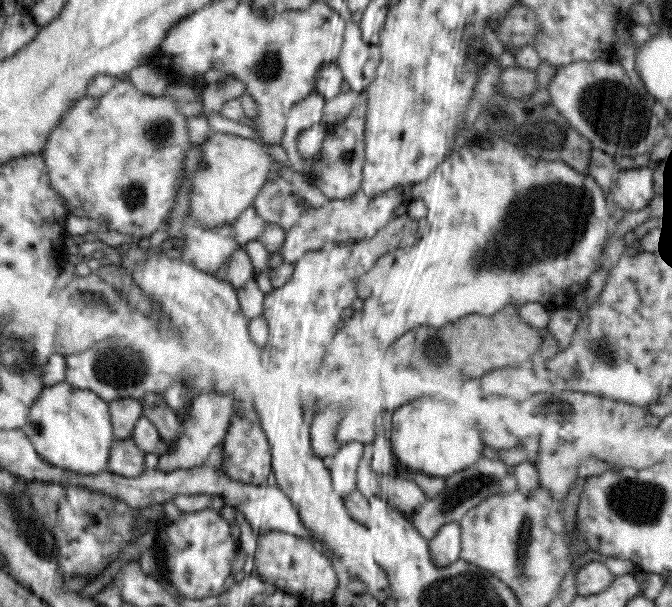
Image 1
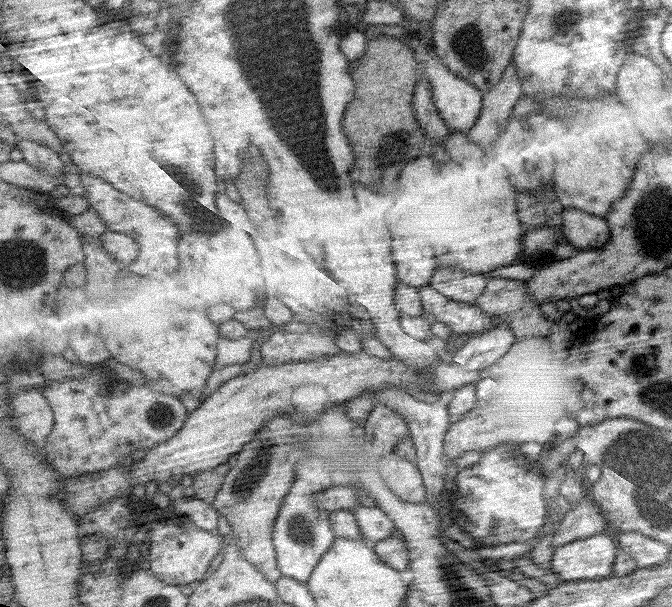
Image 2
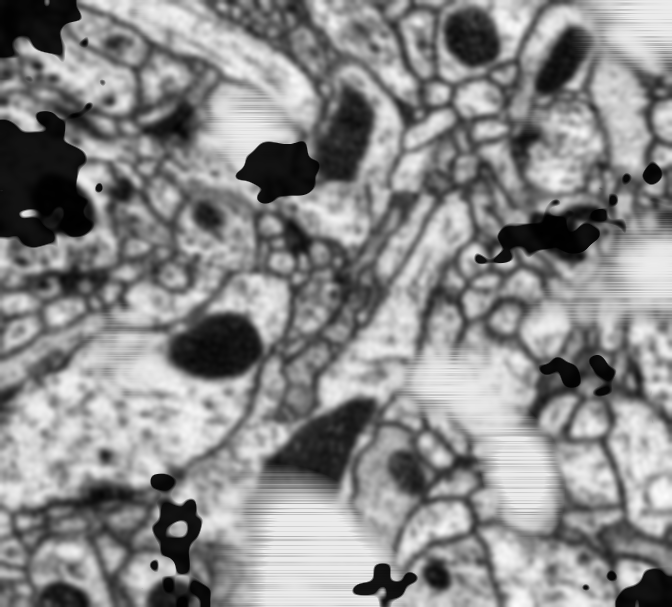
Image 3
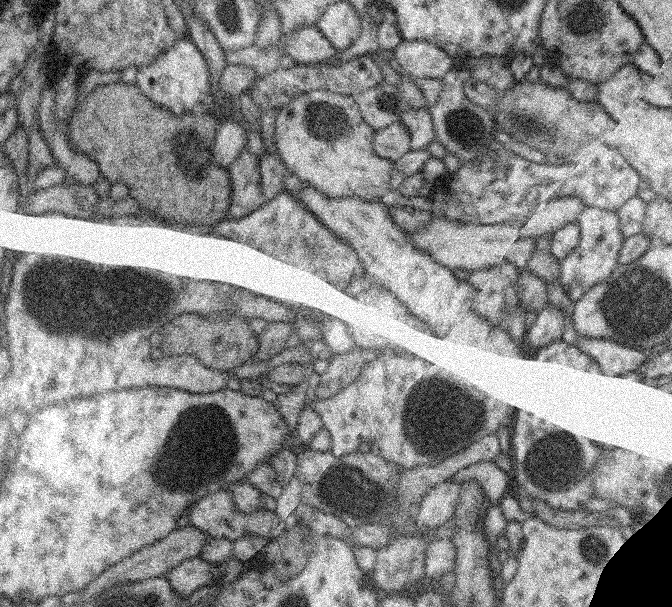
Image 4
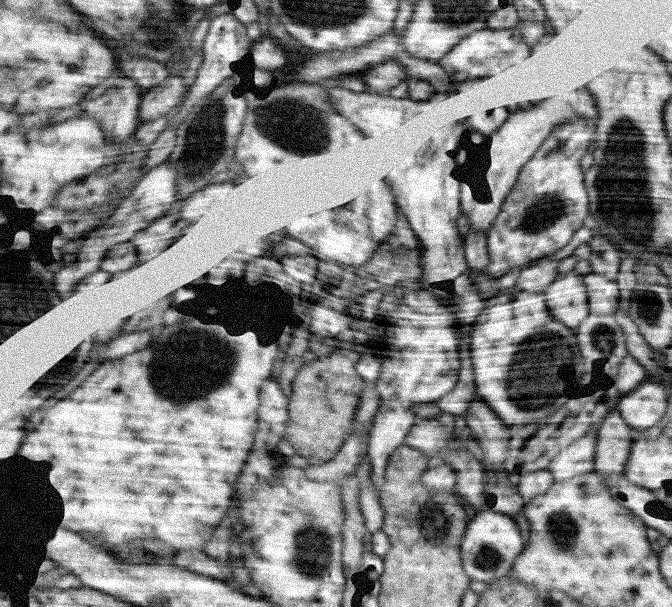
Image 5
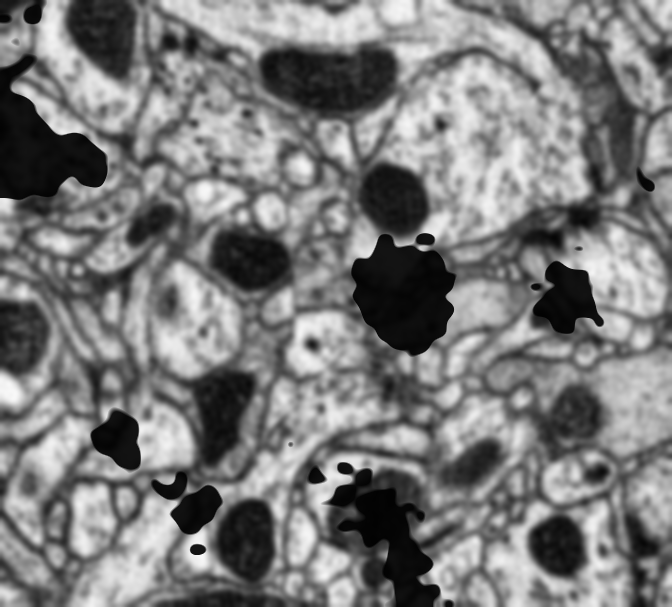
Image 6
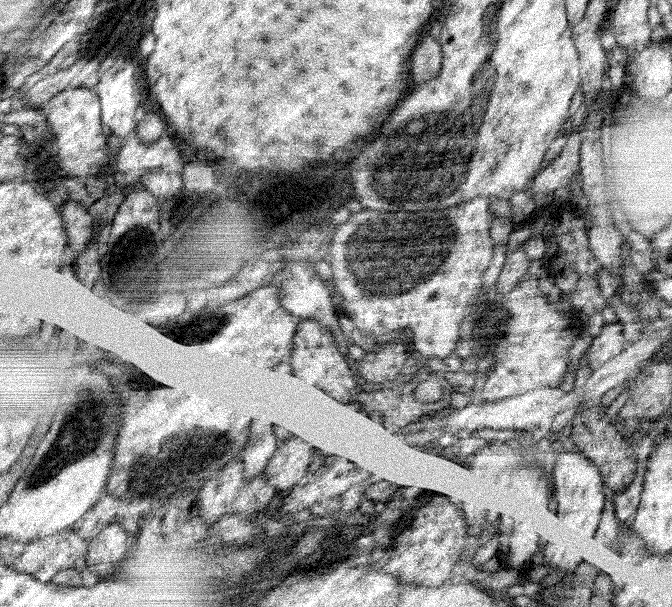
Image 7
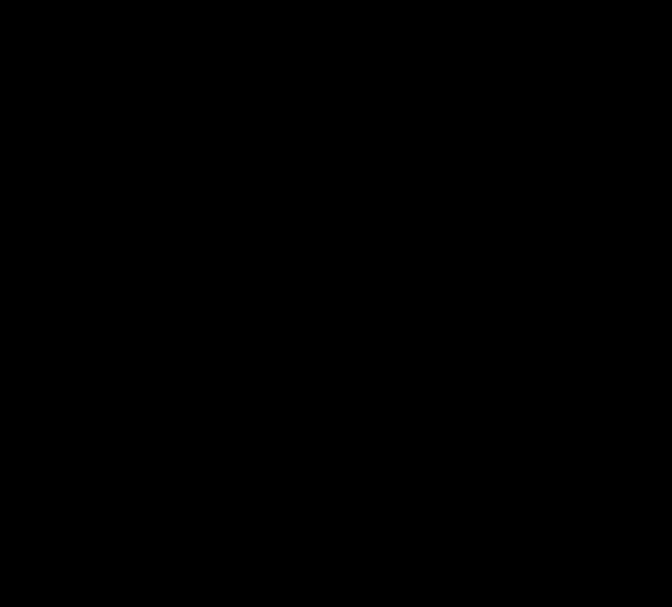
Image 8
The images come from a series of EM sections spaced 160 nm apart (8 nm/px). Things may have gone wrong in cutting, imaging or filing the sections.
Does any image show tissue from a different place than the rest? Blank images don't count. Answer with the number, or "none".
7

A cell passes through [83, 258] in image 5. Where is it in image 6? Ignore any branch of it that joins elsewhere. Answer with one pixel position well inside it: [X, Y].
[208, 196]

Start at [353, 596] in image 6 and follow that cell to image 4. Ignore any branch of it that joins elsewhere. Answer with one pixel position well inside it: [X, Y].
[416, 119]

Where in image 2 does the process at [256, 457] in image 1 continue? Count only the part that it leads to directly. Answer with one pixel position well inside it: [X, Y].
[387, 425]

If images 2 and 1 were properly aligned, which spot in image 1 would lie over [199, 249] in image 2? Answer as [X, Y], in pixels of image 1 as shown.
[332, 208]

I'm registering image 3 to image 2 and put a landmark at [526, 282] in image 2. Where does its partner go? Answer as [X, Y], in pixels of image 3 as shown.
[551, 351]

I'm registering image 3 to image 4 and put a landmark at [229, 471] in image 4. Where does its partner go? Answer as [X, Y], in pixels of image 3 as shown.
[204, 315]

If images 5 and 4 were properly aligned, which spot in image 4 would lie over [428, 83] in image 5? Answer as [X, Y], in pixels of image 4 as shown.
[551, 299]

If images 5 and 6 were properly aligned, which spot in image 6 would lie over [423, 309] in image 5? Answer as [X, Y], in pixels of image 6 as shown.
[320, 402]

